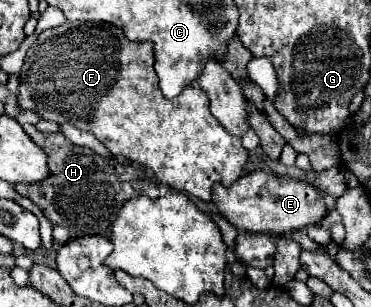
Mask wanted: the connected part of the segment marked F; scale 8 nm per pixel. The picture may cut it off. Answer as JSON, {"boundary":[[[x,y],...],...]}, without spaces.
{"boundary":[[[66,21],[60,27],[42,31],[24,57],[18,105],[38,113],[42,119],[70,123],[82,131],[94,133],[114,157],[124,157],[150,167],[160,183],[182,189],[202,201],[212,199],[210,187],[216,181],[222,185],[234,185],[238,177],[244,175],[248,161],[248,151],[242,145],[242,139],[228,133],[210,113],[206,91],[188,85],[178,97],[166,99],[154,71],[152,43],[132,43],[120,27],[110,23]]]}

